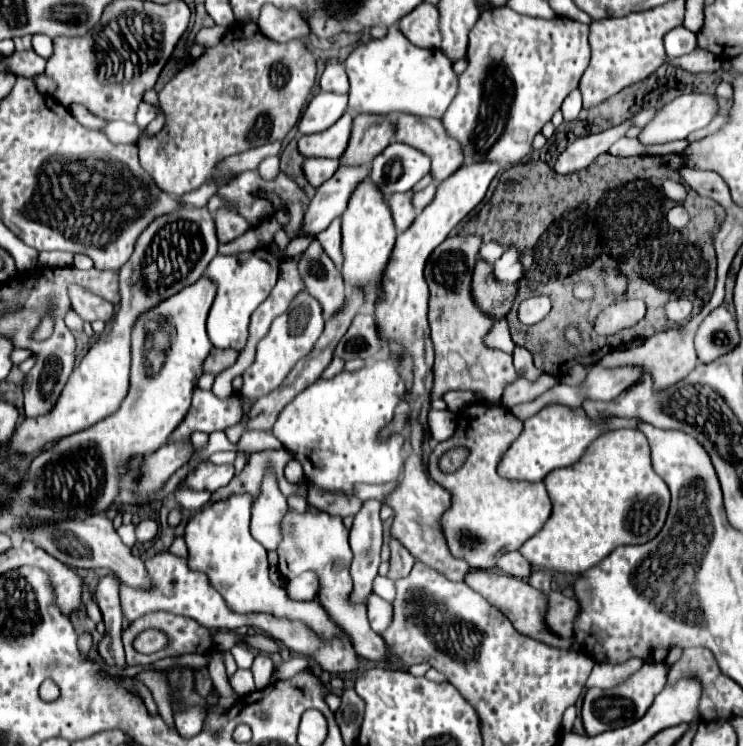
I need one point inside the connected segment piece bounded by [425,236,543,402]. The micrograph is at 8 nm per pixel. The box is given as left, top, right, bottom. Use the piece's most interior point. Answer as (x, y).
(457, 328)

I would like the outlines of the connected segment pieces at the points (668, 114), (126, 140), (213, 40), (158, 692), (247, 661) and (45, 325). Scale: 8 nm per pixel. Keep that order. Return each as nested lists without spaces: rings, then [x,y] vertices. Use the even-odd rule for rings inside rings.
[[[683,94],[655,112],[655,118],[637,136],[643,146],[685,140],[693,130],[705,128],[717,114],[717,102],[709,94]]]
[[[111,122],[103,132],[109,134],[111,142],[121,142],[121,144],[135,144],[139,138],[139,128],[127,122]]]
[[[218,25],[203,28],[196,34],[194,41],[200,45],[206,46],[206,48],[213,47],[218,44],[218,38],[219,42],[221,41],[225,32],[226,29]]]
[[[143,671],[134,678],[142,682],[151,691],[160,716],[169,727],[174,728],[174,717],[169,701],[171,688],[165,674],[160,671]]]
[[[233,646],[233,648],[231,648],[231,652],[233,652],[235,662],[237,662],[237,666],[239,666],[239,668],[251,668],[253,658],[255,658],[253,650],[249,650],[247,646]]]
[[[47,316],[47,318],[41,320],[41,324],[37,326],[37,330],[31,334],[31,338],[33,340],[47,340],[51,334],[53,334],[53,318]]]

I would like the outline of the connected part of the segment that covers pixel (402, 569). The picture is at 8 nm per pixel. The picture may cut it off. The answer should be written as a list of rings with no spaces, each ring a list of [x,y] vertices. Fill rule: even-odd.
[[[391,540],[389,548],[391,548],[391,560],[389,560],[389,572],[387,572],[387,576],[391,580],[405,578],[411,572],[413,564],[415,564],[413,556],[401,544],[397,544],[397,540]]]

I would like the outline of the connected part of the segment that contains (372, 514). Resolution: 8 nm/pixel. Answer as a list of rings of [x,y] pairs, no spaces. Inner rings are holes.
[[[365,500],[355,516],[349,544],[353,550],[351,578],[353,578],[353,598],[365,602],[371,592],[373,578],[381,564],[381,542],[383,542],[383,522],[379,518],[379,500]]]

